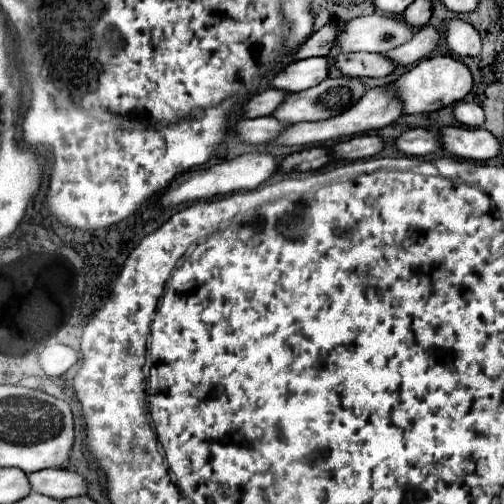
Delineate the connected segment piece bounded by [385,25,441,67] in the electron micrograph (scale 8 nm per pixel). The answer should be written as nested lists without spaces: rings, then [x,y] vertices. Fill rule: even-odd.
[[[425,25],[415,33],[415,37],[411,41],[399,45],[397,49],[393,49],[385,55],[389,59],[393,59],[397,65],[407,67],[407,65],[413,65],[413,63],[421,61],[423,57],[427,57],[437,47],[439,39],[441,39],[441,33],[435,27]]]

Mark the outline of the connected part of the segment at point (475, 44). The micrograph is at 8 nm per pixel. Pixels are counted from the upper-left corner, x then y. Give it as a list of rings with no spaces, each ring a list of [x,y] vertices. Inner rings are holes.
[[[451,21],[447,25],[447,45],[459,57],[477,57],[481,53],[481,37],[465,21]]]

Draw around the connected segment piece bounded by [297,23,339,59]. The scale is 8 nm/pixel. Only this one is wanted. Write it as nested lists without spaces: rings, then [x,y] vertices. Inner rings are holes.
[[[335,23],[323,25],[319,31],[315,31],[297,51],[297,59],[307,59],[307,57],[323,57],[331,51],[331,47],[337,41],[337,27]]]

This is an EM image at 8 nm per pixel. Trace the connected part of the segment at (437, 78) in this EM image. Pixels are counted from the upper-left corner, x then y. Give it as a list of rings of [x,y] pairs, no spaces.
[[[449,55],[425,59],[395,81],[395,91],[403,101],[403,113],[437,111],[441,107],[461,101],[471,91],[471,87],[473,87],[473,77],[471,77],[469,67]]]

